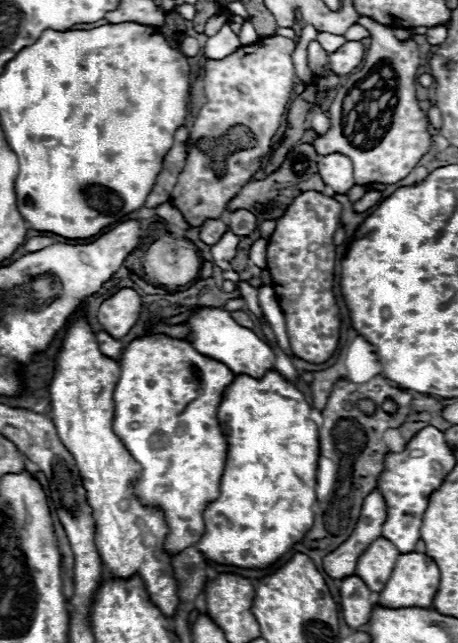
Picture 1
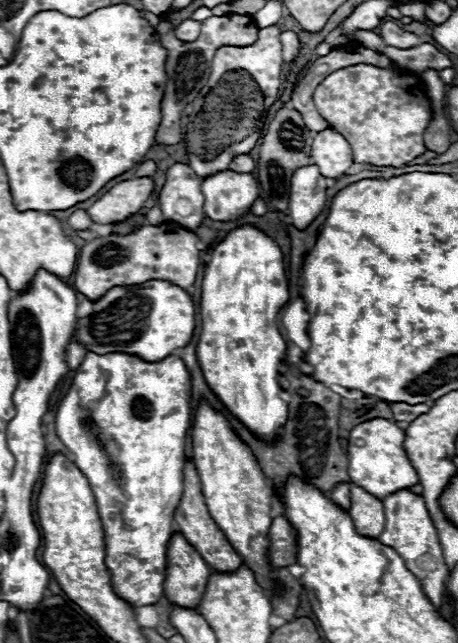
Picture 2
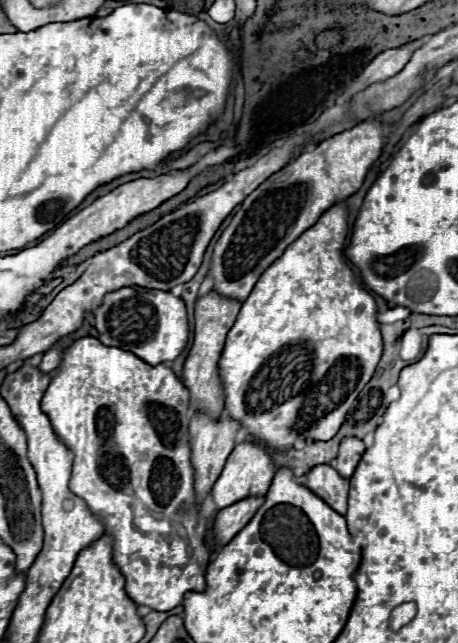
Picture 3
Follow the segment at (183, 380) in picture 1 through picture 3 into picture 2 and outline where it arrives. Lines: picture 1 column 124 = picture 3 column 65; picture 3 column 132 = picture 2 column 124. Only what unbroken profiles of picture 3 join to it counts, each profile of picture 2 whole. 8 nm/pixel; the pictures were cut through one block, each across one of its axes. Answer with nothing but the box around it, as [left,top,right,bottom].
[56,352,192,606]

